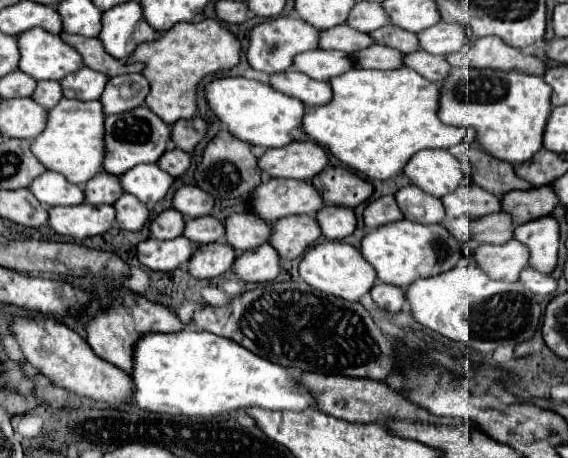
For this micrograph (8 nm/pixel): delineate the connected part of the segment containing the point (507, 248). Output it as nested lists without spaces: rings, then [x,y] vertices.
[[[511,240],[511,244],[483,244],[475,250],[477,264],[495,280],[517,282],[523,268],[529,266],[529,248]]]

